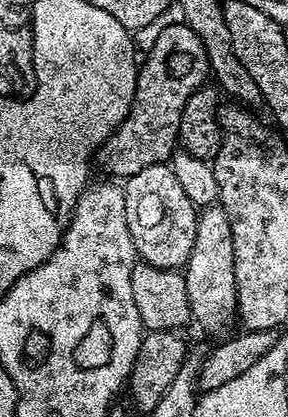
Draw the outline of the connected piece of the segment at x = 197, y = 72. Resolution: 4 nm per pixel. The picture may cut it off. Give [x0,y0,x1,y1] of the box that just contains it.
[96,21,211,181]

